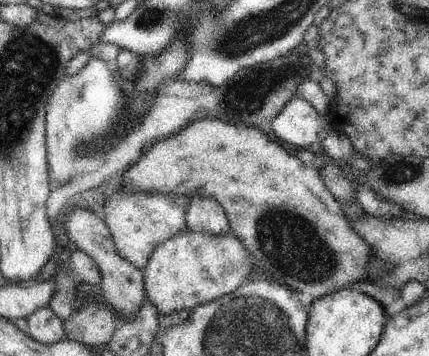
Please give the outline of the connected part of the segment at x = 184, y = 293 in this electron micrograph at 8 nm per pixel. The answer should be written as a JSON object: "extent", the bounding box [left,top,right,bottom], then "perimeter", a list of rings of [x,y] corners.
{"extent":[142,229,257,315],"perimeter":[[[184,229],[182,233],[166,239],[152,253],[147,267],[142,271],[145,295],[162,315],[183,310],[191,312],[202,303],[210,303],[238,289],[256,272],[250,271],[254,263],[257,265],[254,255],[232,229],[224,235],[210,235],[208,231],[194,233]]]}

